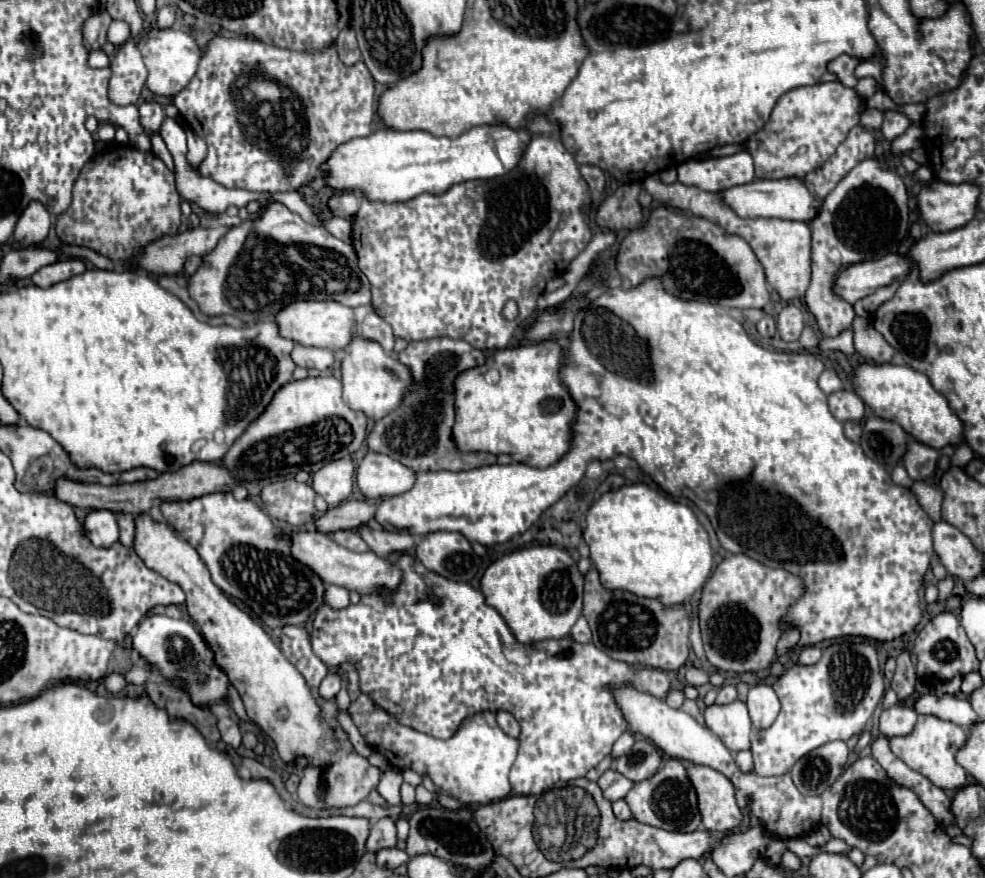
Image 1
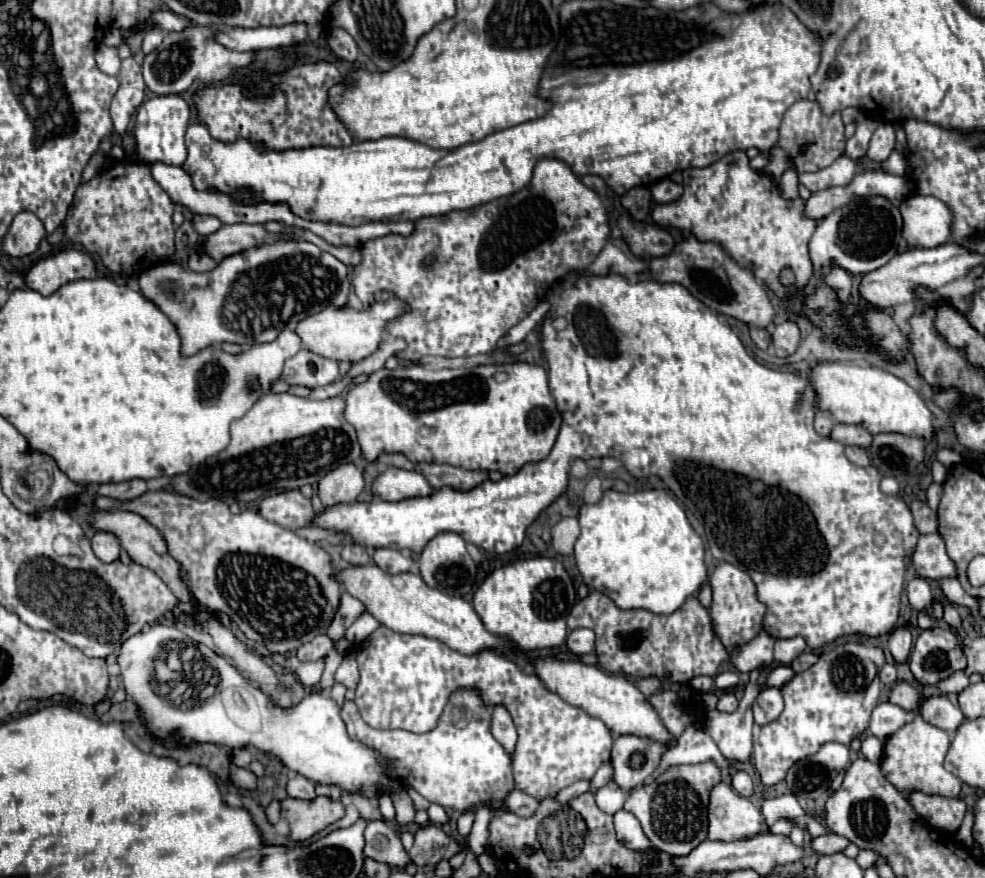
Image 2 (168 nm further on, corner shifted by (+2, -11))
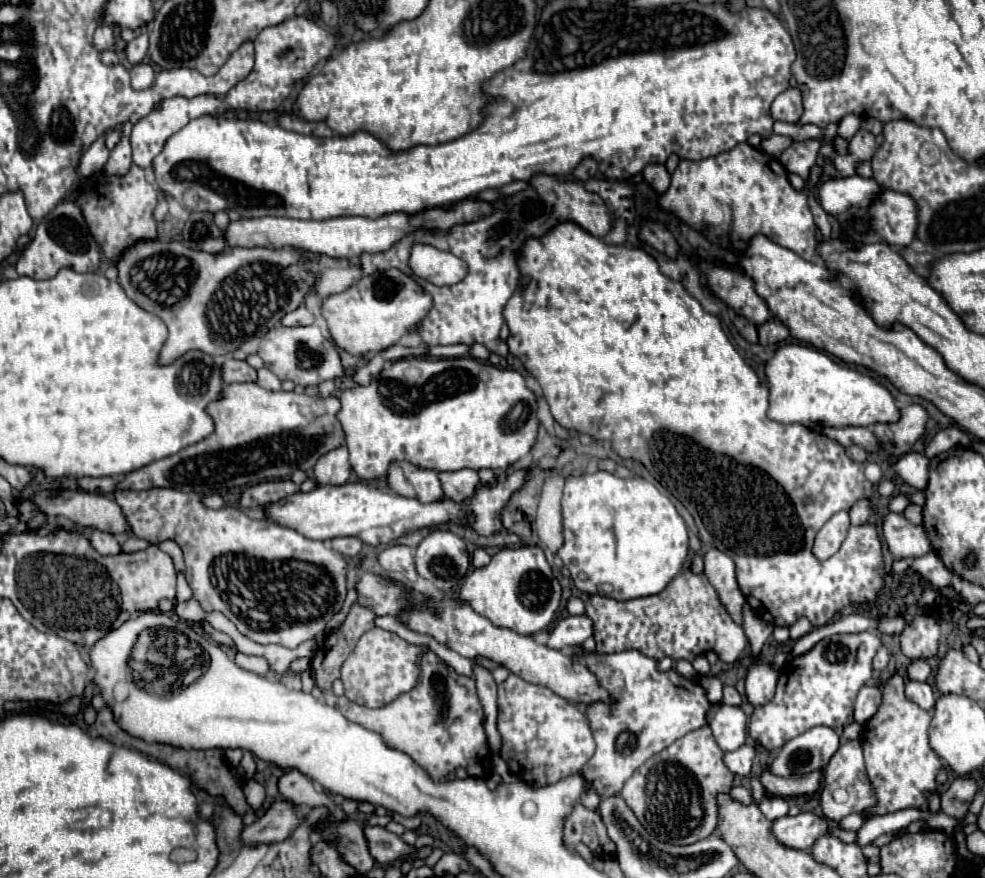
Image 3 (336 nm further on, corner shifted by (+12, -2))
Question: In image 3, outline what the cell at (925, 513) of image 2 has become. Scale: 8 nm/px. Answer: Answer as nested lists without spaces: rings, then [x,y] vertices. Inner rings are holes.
[[[896,494],[890,502],[890,510],[896,512],[896,514],[904,514],[904,510],[910,506],[910,498],[904,496],[904,494]]]

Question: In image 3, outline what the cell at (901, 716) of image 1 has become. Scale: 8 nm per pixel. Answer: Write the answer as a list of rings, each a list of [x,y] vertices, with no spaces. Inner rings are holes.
[[[864,686],[856,698],[856,704],[854,704],[854,720],[858,724],[866,724],[874,714],[876,710],[880,708],[880,702],[882,702],[882,694],[880,694],[880,688],[876,686]]]

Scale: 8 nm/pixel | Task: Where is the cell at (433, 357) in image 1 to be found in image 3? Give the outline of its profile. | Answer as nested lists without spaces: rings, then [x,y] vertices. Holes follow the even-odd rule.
[[[458,470],[458,472],[440,472],[438,474],[444,494],[456,502],[466,500],[474,494],[478,486],[478,472],[476,470]]]

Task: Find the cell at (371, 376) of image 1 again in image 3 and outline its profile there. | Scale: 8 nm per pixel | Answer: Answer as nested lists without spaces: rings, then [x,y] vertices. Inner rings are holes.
[[[408,356],[408,358],[400,358],[396,362],[390,362],[384,366],[384,370],[372,378],[370,384],[366,386],[354,386],[354,388],[348,388],[342,392],[340,396],[340,402],[342,402],[342,408],[340,412],[336,414],[342,428],[344,428],[344,434],[346,434],[346,446],[348,446],[348,452],[350,452],[350,462],[352,462],[352,468],[354,472],[362,478],[362,480],[372,480],[372,478],[382,478],[386,476],[386,470],[388,470],[388,464],[392,460],[406,460],[406,462],[412,462],[420,468],[430,468],[430,470],[436,470],[436,472],[456,472],[456,470],[462,470],[462,468],[472,468],[472,470],[480,470],[480,468],[492,468],[492,470],[504,470],[508,468],[510,464],[518,462],[520,458],[524,458],[534,442],[536,442],[536,434],[538,434],[538,418],[536,418],[536,410],[538,410],[538,404],[536,404],[536,396],[526,388],[526,380],[520,372],[516,370],[508,370],[508,368],[496,368],[492,364],[482,364],[478,360],[474,360],[472,356],[464,356],[464,358],[444,358],[444,360],[428,360],[428,358],[414,358],[414,356]]]

